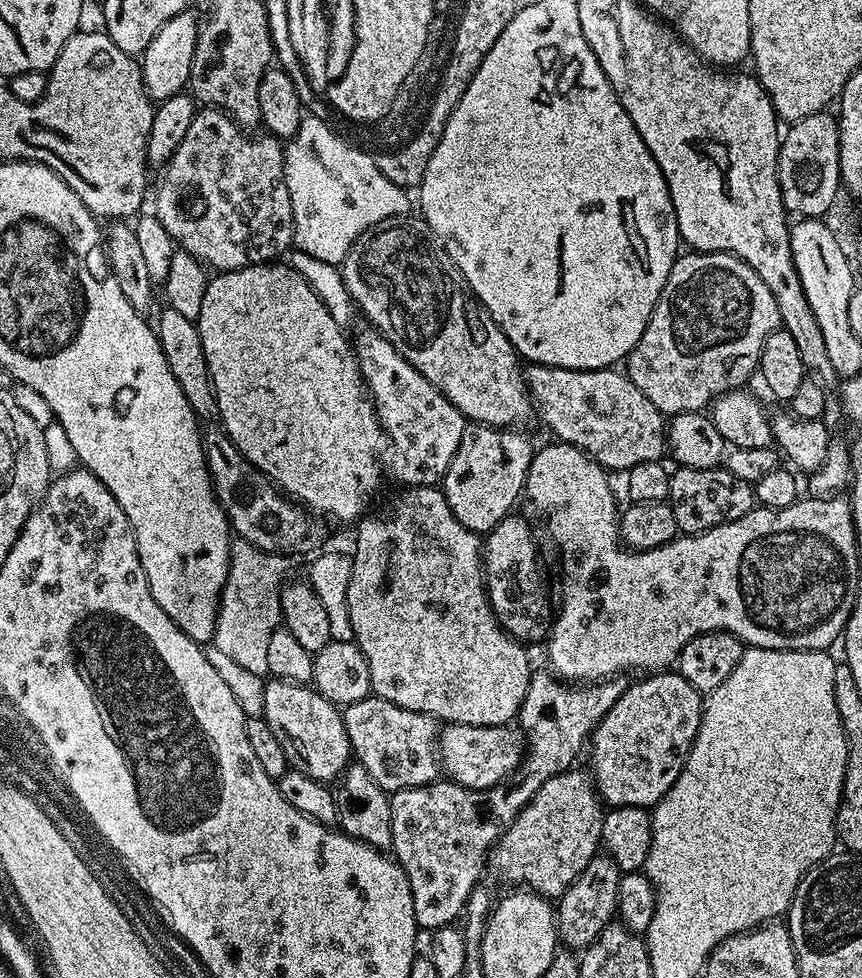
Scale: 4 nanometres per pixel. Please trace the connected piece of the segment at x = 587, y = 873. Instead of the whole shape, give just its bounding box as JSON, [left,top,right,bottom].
[555,854,621,950]

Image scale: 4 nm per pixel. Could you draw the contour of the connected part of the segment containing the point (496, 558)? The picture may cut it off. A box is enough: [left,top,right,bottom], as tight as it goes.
[482,514,554,641]

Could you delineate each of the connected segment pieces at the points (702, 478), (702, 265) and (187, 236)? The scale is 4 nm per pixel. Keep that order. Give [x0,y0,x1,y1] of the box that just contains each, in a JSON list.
[[667,467,754,536],[626,250,782,417],[154,107,294,273]]

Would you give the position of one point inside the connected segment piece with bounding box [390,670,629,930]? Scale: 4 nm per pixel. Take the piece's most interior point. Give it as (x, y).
(442, 833)

